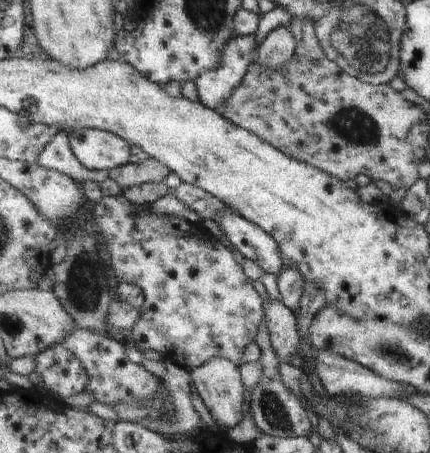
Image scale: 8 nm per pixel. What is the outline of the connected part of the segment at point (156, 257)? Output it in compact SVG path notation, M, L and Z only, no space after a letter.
M122 193L104 195L94 207L92 217L98 225L98 238L106 242L111 260L111 274L118 283L139 286L145 294L139 323L132 329L133 340L139 350L155 350L163 357L176 361L188 370L206 364L213 358L224 357L241 366L247 346L256 341L265 319L265 300L244 274L242 265L232 254L232 246L225 246L212 236L202 223L170 215L139 213Z

